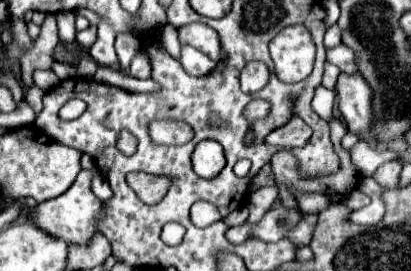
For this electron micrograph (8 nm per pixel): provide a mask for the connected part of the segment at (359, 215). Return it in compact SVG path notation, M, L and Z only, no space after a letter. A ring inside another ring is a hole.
M376 196L368 206L360 208L360 210L354 210L350 218L352 218L352 222L356 222L356 224L376 226L376 224L382 220L382 202L380 202L380 198Z

